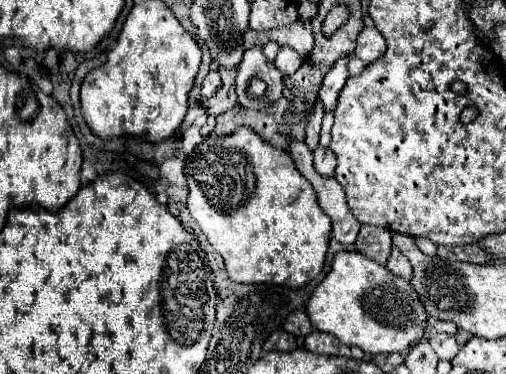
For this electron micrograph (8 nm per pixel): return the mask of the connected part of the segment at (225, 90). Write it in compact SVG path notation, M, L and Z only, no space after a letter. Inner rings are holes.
M219 69L221 73L221 81L223 81L223 87L219 89L219 93L215 97L209 99L209 105L207 105L207 115L221 115L229 109L233 109L237 105L237 95L235 95L235 75L237 71L235 69Z

